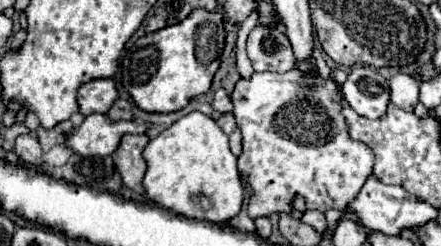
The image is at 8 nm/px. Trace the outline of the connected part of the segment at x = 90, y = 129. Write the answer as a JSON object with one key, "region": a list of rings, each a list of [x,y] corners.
{"region":[[[88,115],[84,123],[68,137],[68,145],[82,157],[108,157],[118,149],[122,135],[148,133],[148,125],[136,121],[110,121],[106,115]]]}

